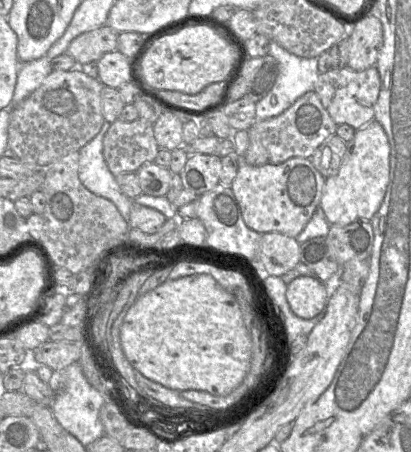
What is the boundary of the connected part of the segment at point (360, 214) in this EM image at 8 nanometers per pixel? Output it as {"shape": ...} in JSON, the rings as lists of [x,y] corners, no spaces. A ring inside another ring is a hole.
{"shape":[[[376,120],[356,129],[353,139],[347,142],[344,159],[333,176],[326,178],[320,200],[327,222],[331,226],[345,226],[359,219],[371,220],[379,209],[389,183],[390,144]]]}

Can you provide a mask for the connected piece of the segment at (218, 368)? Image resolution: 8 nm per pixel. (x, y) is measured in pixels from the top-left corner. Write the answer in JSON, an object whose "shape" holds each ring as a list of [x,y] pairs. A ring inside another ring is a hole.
{"shape":[[[194,274],[166,280],[154,290],[139,294],[120,328],[120,342],[129,363],[143,376],[167,388],[198,390],[223,396],[244,380],[251,363],[251,334],[234,296],[211,275]]]}

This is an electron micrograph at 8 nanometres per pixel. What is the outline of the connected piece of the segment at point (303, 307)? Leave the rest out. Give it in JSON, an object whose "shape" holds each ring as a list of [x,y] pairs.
{"shape":[[[300,276],[287,285],[286,299],[297,317],[310,320],[325,310],[329,292],[317,277]]]}

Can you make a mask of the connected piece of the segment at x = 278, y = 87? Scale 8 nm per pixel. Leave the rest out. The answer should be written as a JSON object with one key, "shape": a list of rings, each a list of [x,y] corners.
{"shape":[[[270,42],[267,55],[272,56],[278,65],[278,74],[271,90],[256,103],[255,122],[276,117],[287,110],[294,102],[309,91],[314,91],[319,71],[317,58],[301,58],[283,49],[276,42]]]}

